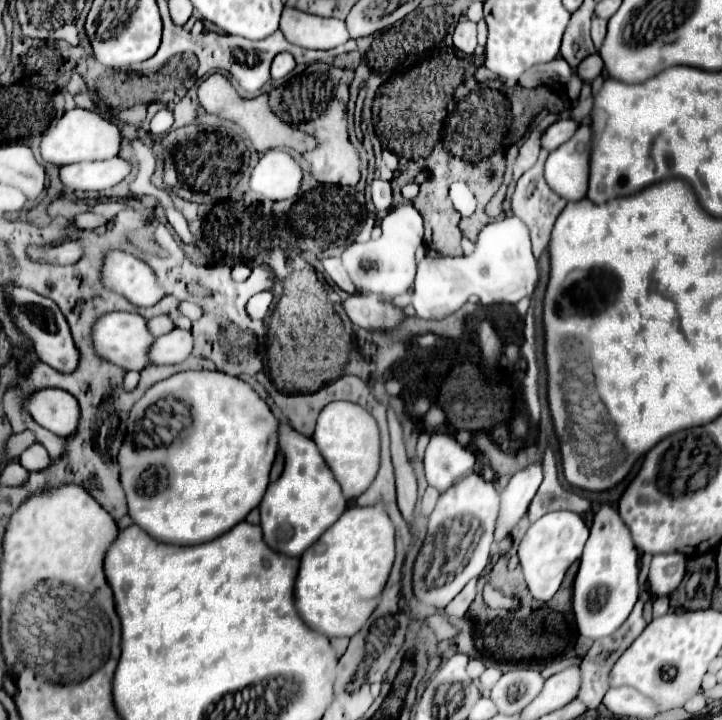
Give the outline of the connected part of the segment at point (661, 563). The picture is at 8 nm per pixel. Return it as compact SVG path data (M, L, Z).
M657 554L651 560L649 586L653 596L669 596L681 582L681 554Z

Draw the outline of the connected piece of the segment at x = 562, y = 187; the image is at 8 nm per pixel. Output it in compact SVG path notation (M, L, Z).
M581 124L575 136L547 158L545 180L565 200L581 200L587 194L591 134L591 126Z

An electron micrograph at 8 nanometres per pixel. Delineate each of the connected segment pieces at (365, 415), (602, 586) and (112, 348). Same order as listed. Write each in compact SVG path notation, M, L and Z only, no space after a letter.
M353 402L327 404L319 414L313 440L349 500L361 496L371 486L379 470L381 442L377 422L363 406L357 406Z
M603 504L593 518L591 536L585 544L581 566L573 586L573 612L577 628L587 638L603 638L613 634L633 610L639 596L639 554L631 542L629 528L621 522L619 512Z
M109 312L101 316L95 326L93 326L93 344L95 350L107 358L109 362L125 368L125 370L137 370L141 372L147 368L149 362L149 346L153 346L155 338L149 334L147 320L141 314L131 314L131 312Z

